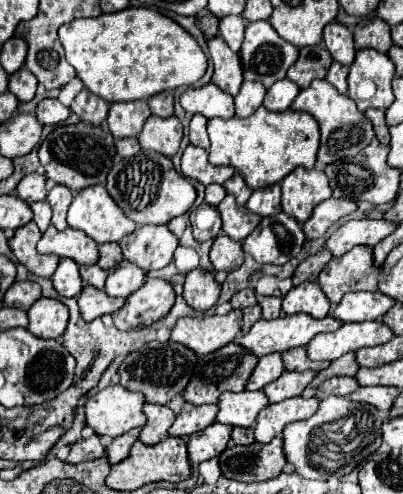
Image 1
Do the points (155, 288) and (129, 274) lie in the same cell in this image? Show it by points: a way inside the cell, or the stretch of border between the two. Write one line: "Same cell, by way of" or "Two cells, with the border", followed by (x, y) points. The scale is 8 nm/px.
Two cells, with the border (125, 299), (128, 298), (128, 296), (131, 296), (134, 292), (136, 292), (136, 290), (139, 290), (145, 284), (146, 277)

